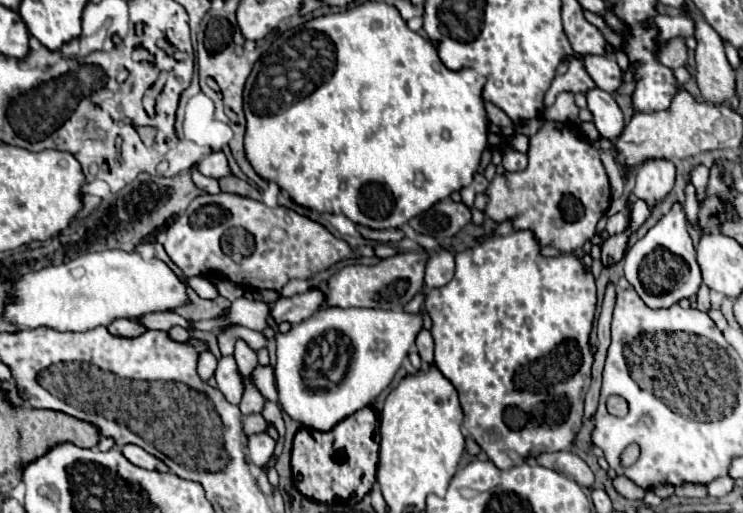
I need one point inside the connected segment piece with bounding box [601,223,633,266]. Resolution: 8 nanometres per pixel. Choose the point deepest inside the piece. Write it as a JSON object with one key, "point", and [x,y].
{"point":[613,249]}

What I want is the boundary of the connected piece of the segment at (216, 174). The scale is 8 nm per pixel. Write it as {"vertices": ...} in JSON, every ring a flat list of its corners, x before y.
{"vertices":[[213,152,209,156,205,156,199,164,197,164,197,170,205,176,211,176,211,178,225,178,225,176,231,176,231,168,229,168,229,162,225,158,223,152]]}

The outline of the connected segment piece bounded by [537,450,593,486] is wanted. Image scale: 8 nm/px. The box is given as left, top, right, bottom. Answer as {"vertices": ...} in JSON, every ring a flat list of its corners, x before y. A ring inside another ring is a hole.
{"vertices":[[569,450,553,452,553,454,539,454,537,464,571,478,581,486,591,486,593,484,593,472,589,470,589,466,577,454,573,454]]}

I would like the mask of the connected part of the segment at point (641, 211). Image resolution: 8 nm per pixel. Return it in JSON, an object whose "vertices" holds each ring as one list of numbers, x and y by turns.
{"vertices":[[636,199,631,210,631,219,640,219,640,226,650,216,650,209,645,201]]}

